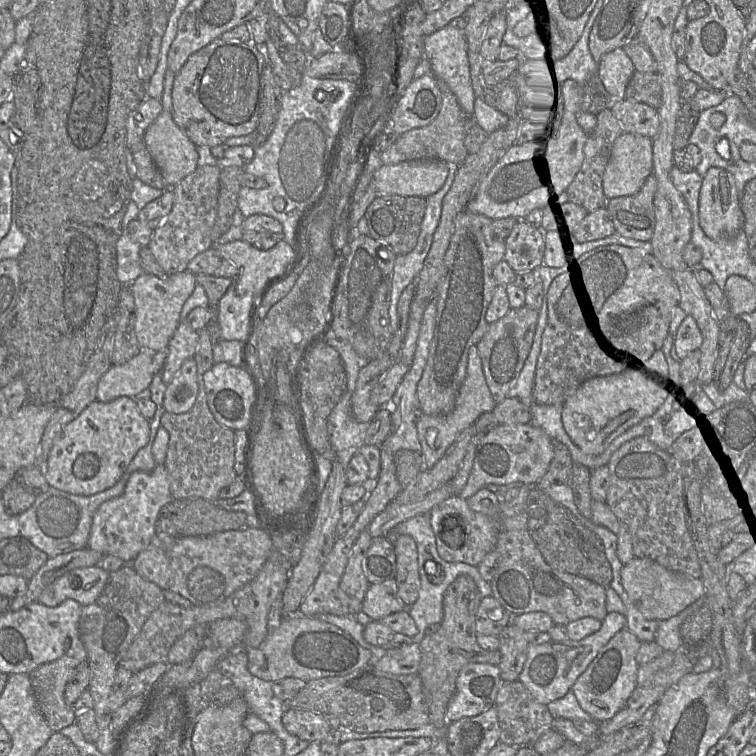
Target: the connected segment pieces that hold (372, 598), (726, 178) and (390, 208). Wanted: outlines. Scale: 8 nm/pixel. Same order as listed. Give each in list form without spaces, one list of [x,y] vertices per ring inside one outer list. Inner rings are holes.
[[[395,579],[371,584],[362,601],[362,612],[374,621],[380,621],[386,616],[406,610],[408,607],[398,596]]]
[[[710,168],[702,180],[699,194],[699,223],[703,232],[714,241],[733,239],[742,229],[744,216],[740,207],[739,193],[734,177],[722,168]]]
[[[400,195],[377,196],[368,206],[364,215],[370,236],[396,255],[411,252],[415,248],[420,234],[427,206],[426,198]]]

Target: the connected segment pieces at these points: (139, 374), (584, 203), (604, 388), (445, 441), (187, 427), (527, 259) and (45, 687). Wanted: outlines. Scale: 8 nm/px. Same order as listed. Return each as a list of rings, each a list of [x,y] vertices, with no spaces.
[[[142,349],[128,362],[110,367],[99,380],[96,400],[108,403],[121,396],[134,397],[149,389],[155,375],[149,371],[155,352],[158,351]]]
[[[609,108],[596,115],[597,124],[592,133],[588,134],[584,145],[584,160],[581,169],[567,189],[569,203],[582,207],[587,213],[606,207],[607,199],[603,193],[603,175],[610,159],[611,149],[615,140],[625,133],[619,121]]]
[[[656,350],[625,372],[590,378],[584,381],[563,403],[561,419],[572,442],[587,455],[599,455],[610,442],[641,420],[651,416],[657,409],[666,380],[666,363],[661,350]]]
[[[472,347],[469,351],[467,374],[459,389],[453,411],[447,415],[423,414],[417,422],[418,438],[425,469],[433,467],[455,442],[459,434],[474,425],[479,416],[486,412],[492,412],[496,404],[484,376],[481,358],[476,347]]]
[[[205,327],[198,331],[199,342],[194,355],[197,365],[199,392],[192,408],[180,414],[164,412],[160,424],[169,433],[164,465],[169,473],[170,489],[174,499],[199,497],[216,501],[220,491],[232,484],[238,476],[235,464],[235,431],[220,425],[211,413],[206,397],[204,373],[214,363],[214,345]]]
[[[518,220],[505,239],[506,261],[515,273],[532,272],[541,266],[544,252],[544,233]]]
[[[79,637],[78,640],[73,640],[70,648],[61,658],[43,664],[28,674],[38,708],[43,714],[47,724],[54,732],[60,732],[62,728],[76,722],[77,712],[72,706],[65,702],[64,691],[66,684],[73,676],[74,671],[81,663],[87,661],[87,658],[87,651]]]

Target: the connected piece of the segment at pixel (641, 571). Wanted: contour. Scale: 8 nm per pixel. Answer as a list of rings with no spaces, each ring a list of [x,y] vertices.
[[[634,557],[623,564],[620,575],[629,599],[648,620],[667,620],[704,596],[700,578],[670,571],[650,558]]]

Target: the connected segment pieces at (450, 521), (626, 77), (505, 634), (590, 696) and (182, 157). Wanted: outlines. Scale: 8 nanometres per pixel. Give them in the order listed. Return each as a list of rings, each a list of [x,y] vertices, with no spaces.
[[[453,495],[434,506],[429,516],[438,553],[447,562],[464,562],[478,566],[495,549],[501,531],[499,525],[487,515],[471,510],[467,501],[459,495]]]
[[[616,48],[601,59],[597,82],[603,85],[611,100],[623,100],[635,71],[634,64],[623,48]]]
[[[512,622],[500,632],[498,639],[501,678],[503,681],[517,681],[528,655],[526,632]]]
[[[628,629],[618,632],[598,653],[572,687],[581,708],[600,723],[618,713],[637,687],[639,664],[636,655],[641,642]]]
[[[172,112],[160,113],[146,130],[144,145],[167,187],[173,188],[198,167],[196,145],[175,123]]]

